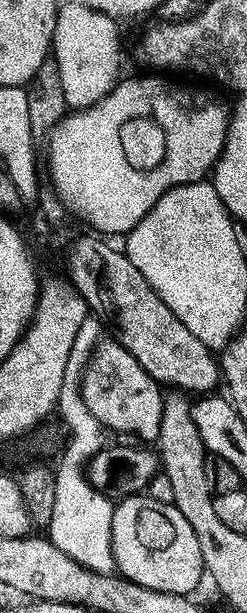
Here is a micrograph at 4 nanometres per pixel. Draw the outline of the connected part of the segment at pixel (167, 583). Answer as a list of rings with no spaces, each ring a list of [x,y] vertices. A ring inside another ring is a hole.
[[[141,495],[123,498],[116,505],[112,532],[116,568],[136,585],[159,593],[173,593],[175,597],[188,597],[206,577],[202,547],[198,547],[198,535],[186,523],[186,515],[164,501]]]

